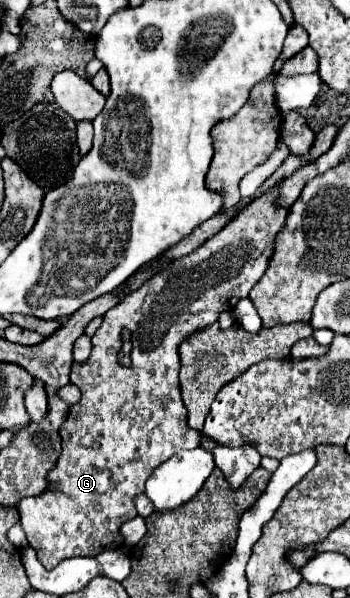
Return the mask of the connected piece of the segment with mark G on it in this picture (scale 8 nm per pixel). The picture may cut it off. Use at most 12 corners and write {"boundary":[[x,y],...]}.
{"boundary":[[279,183],[103,315],[51,489],[45,569],[123,547],[133,499],[199,447],[179,343],[267,271]]}

